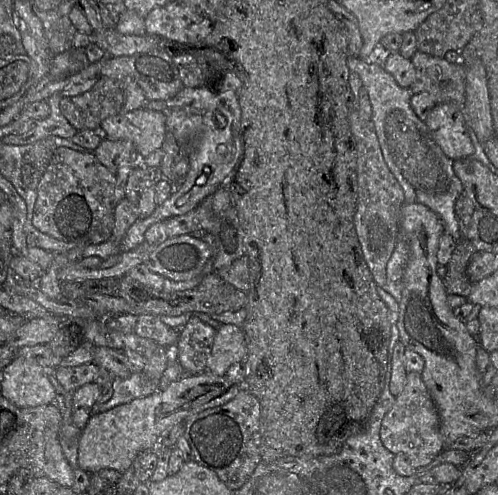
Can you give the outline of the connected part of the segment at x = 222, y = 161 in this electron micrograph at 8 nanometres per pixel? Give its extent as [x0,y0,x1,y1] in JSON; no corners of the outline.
[83,84,244,260]

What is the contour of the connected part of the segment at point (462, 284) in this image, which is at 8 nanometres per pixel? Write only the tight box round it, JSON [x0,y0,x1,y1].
[443,238,477,297]

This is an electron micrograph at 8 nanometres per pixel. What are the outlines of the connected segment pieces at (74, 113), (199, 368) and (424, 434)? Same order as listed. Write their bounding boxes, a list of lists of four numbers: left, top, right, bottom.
[[60,77,125,129],[176,315,216,374],[380,373,445,469]]

